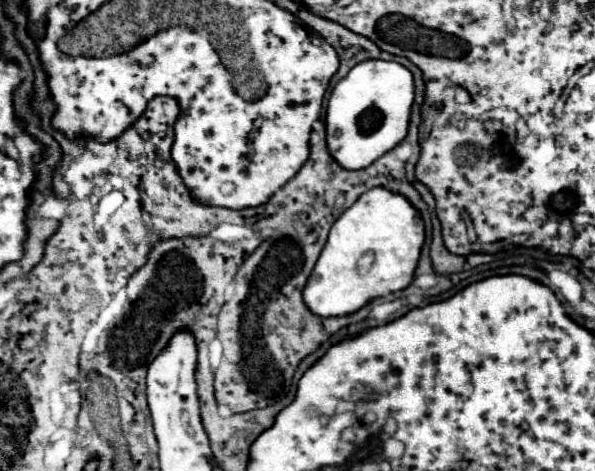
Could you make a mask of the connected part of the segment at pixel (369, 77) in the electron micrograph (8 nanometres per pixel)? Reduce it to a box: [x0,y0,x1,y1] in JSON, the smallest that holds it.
[327,59,413,169]

